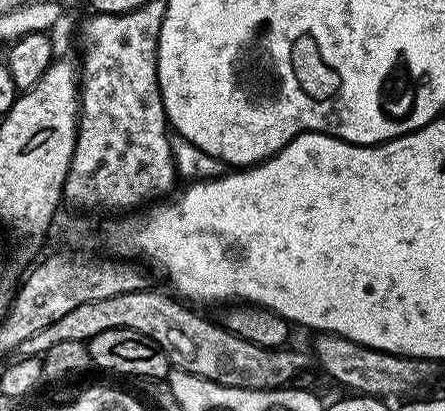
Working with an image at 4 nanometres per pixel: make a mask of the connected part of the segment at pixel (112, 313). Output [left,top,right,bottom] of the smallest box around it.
[19,290,311,391]

